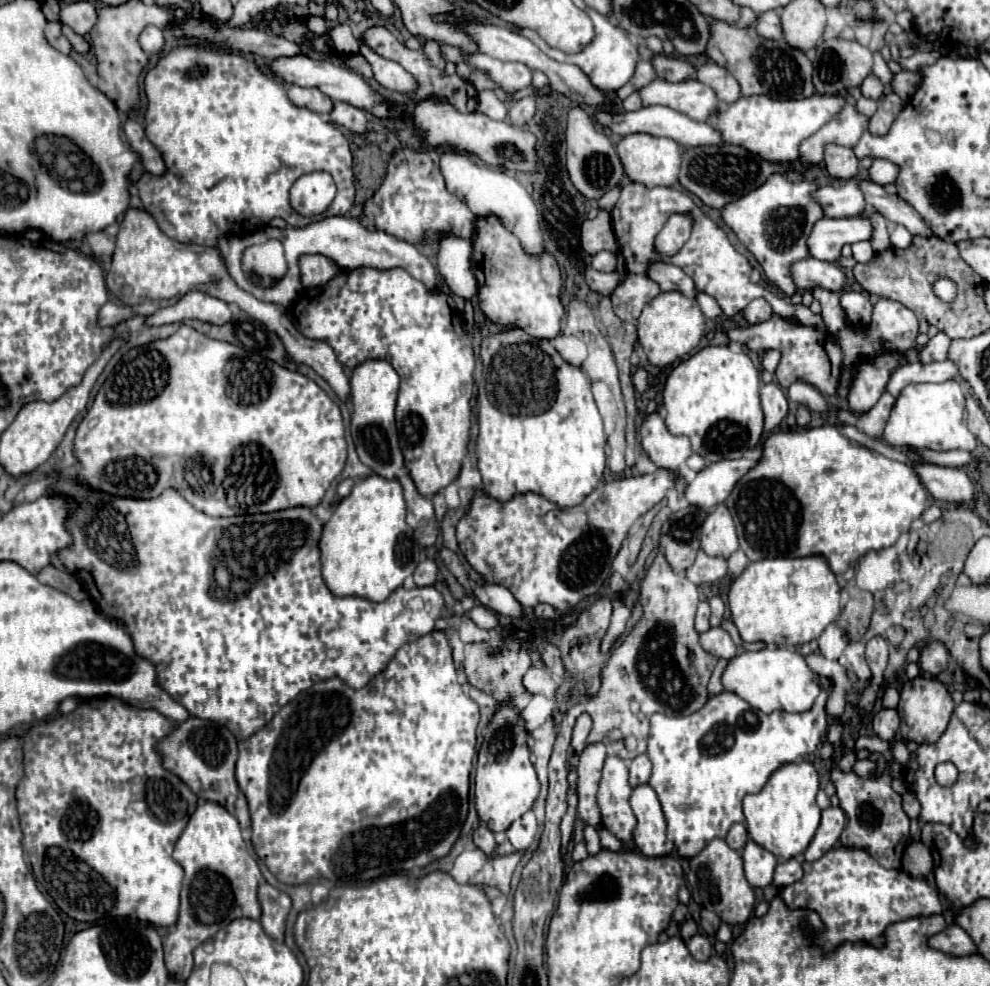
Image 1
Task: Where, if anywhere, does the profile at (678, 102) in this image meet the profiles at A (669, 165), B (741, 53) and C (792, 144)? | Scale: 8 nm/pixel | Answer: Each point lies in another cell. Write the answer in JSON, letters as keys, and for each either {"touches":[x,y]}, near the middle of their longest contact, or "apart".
{"A":"apart","B":"apart","C":{"touches":[715,112]}}

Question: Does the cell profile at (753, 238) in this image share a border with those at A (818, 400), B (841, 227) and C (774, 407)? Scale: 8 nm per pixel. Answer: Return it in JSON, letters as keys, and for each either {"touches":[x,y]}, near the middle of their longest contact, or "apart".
{"A":"apart","B":{"touches":[809,236]},"C":"apart"}

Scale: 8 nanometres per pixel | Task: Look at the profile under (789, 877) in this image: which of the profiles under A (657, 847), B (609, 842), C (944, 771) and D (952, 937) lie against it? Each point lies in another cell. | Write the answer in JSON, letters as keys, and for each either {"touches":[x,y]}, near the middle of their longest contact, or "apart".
{"A":"apart","B":"apart","C":"apart","D":"apart"}

